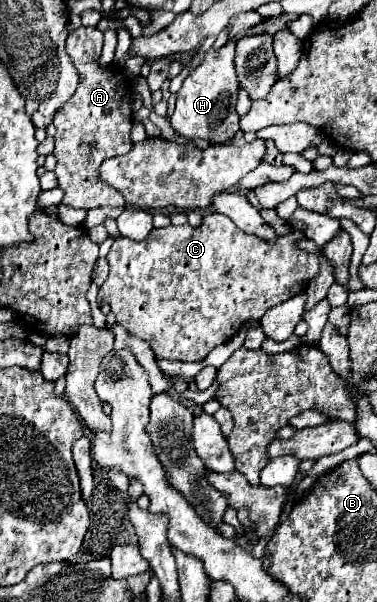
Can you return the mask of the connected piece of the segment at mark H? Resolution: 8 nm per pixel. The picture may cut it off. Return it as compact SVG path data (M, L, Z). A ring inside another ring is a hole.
M271 17L267 19L266 21L262 21L257 25L257 29L248 29L248 31L244 31L244 33L240 33L238 37L235 37L234 39L228 41L222 49L210 49L208 53L206 53L206 57L204 57L204 61L184 79L184 83L182 83L182 89L176 93L176 109L174 109L174 113L172 113L172 117L170 117L170 123L172 123L172 127L182 135L182 137L186 137L186 139L206 139L206 141L210 141L212 145L226 145L226 143L230 143L232 141L232 137L234 137L234 133L240 129L238 127L238 113L236 113L236 93L238 93L238 79L236 79L236 70L234 66L234 59L235 59L235 48L236 48L236 42L238 39L241 39L242 37L245 36L250 36L250 35L257 35L257 34L262 34L262 33L268 33L268 34L274 34L277 31L272 31L272 26L276 26L278 28L278 23L274 23L274 21L270 21L270 19L274 19L274 17Z

